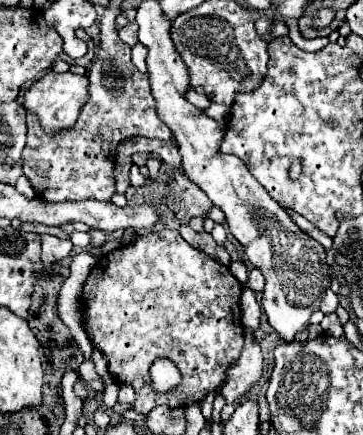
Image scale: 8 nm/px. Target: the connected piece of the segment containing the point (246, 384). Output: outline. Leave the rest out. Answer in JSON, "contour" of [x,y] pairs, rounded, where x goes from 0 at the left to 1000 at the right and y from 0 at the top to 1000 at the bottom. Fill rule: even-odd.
{"contour":[[[675,761],[675,798],[658,830],[625,848],[625,876],[609,890],[609,908],[625,929],[642,929],[675,908],[725,862],[725,816],[713,789],[697,779],[691,761]]]}

